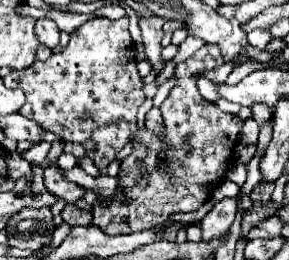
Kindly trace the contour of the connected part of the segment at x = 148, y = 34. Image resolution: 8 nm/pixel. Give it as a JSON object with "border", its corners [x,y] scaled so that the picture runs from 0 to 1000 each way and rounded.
{"border":[[[519,69],[519,77],[484,77],[484,108],[491,108],[491,162],[498,162],[498,192],[505,192],[505,231],[519,238],[526,269],[540,277],[540,292],[567,269],[574,231],[561,223],[561,69]]]}

